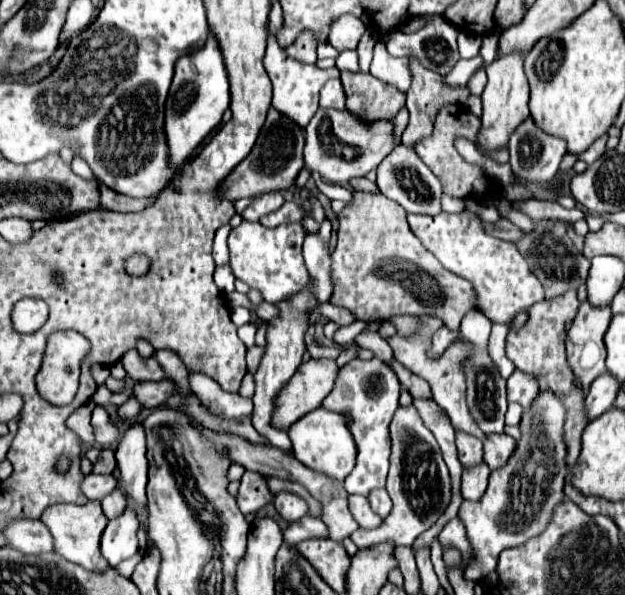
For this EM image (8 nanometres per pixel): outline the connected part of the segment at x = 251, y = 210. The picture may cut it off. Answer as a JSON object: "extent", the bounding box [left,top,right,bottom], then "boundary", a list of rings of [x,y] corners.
{"extent":[243,192,283,222],"boundary":[[[267,192],[259,198],[255,198],[245,210],[243,210],[243,218],[249,220],[249,222],[257,222],[261,216],[269,214],[269,212],[275,212],[283,206],[283,196],[281,192]]]}

